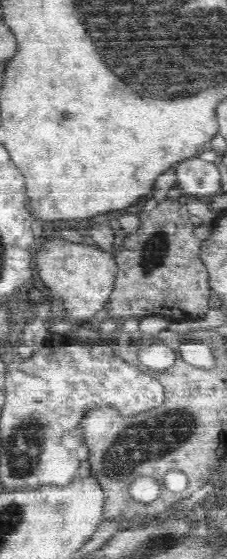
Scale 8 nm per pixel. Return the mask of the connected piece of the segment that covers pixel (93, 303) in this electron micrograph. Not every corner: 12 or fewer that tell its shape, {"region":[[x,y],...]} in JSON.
{"region":[[60,238],[39,245],[36,279],[74,327],[110,301],[112,253]]}

